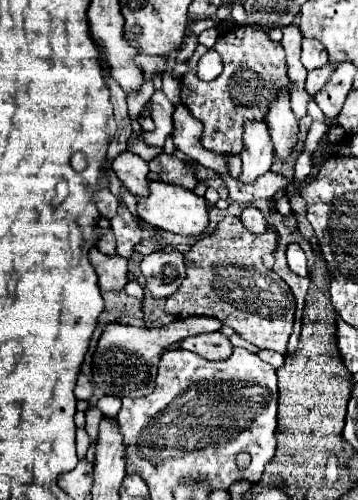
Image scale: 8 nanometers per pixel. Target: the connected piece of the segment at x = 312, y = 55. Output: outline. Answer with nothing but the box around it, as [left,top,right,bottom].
[301,38,329,70]

